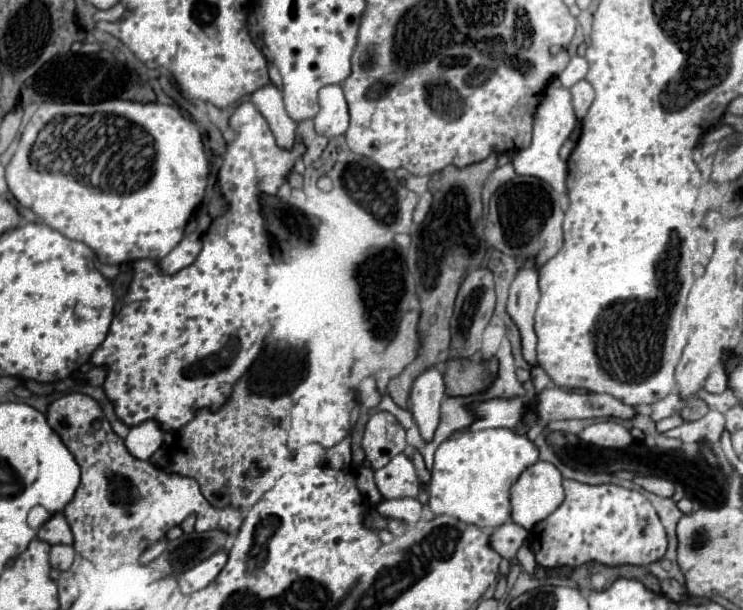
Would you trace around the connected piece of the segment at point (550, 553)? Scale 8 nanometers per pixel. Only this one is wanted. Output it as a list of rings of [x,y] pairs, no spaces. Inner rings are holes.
[[[563,479],[565,489],[565,501],[541,523],[537,523],[529,531],[529,547],[535,555],[535,561],[547,569],[553,567],[579,567],[589,561],[597,561],[609,567],[619,565],[651,565],[659,559],[663,559],[667,551],[667,537],[663,531],[663,525],[659,523],[659,517],[655,515],[655,509],[643,495],[637,491],[629,491],[625,487],[605,483],[605,485],[585,485],[573,479]]]

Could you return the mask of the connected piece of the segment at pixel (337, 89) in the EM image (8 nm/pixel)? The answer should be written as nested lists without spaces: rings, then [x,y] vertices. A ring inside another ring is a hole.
[[[325,85],[319,91],[319,113],[313,119],[317,135],[337,137],[347,131],[349,113],[341,85]]]

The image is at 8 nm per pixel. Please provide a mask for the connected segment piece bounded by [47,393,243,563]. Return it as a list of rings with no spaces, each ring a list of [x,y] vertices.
[[[83,393],[59,397],[49,405],[47,421],[81,467],[81,485],[63,513],[75,537],[73,547],[85,559],[99,559],[101,563],[109,559],[119,559],[119,563],[139,561],[147,547],[167,541],[169,529],[175,523],[181,525],[191,513],[197,515],[197,531],[223,527],[231,535],[237,533],[243,521],[239,511],[231,505],[221,509],[209,505],[193,477],[169,475],[149,461],[133,457],[127,451],[125,441],[111,429],[103,409],[93,397]]]

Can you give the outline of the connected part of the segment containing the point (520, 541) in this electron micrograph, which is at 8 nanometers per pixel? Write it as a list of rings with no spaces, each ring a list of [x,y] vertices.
[[[513,521],[491,531],[491,547],[505,559],[515,557],[515,553],[525,545],[525,541],[527,541],[527,531]]]

